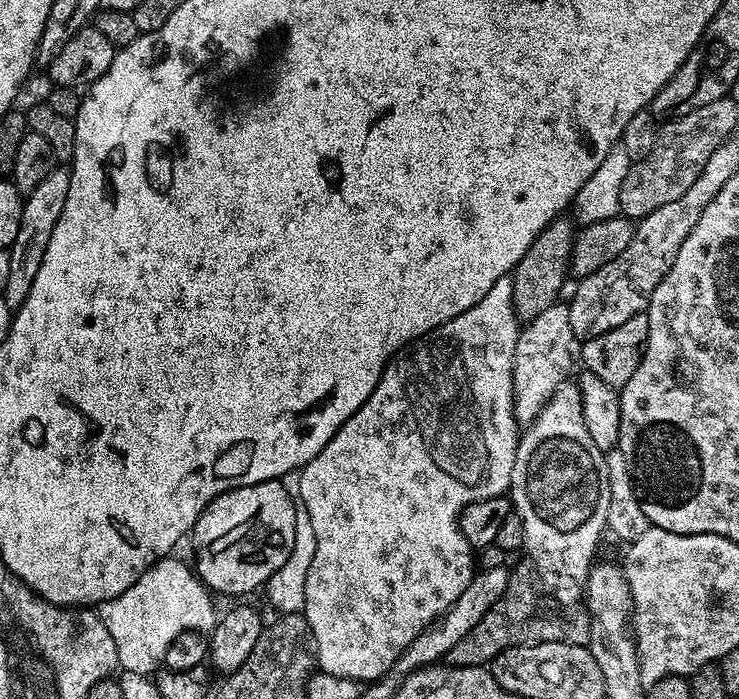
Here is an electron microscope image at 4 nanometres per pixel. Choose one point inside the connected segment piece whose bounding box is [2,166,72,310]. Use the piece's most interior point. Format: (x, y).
(43, 206)

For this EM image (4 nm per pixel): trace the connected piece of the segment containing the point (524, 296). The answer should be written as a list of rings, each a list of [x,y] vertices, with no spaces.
[[[561,214],[530,242],[530,250],[522,254],[515,272],[511,273],[512,285],[514,286],[514,310],[516,318],[521,322],[527,322],[538,318],[542,310],[554,306],[560,299],[560,291],[564,283],[570,280],[572,267],[572,247],[576,241],[577,225],[567,215]]]

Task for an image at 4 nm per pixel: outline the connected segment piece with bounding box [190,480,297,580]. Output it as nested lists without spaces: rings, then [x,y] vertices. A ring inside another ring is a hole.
[[[263,480],[250,486],[232,488],[214,498],[192,529],[191,543],[252,544],[252,576],[264,576],[268,580],[289,558],[295,542],[297,501],[282,485],[280,480]]]

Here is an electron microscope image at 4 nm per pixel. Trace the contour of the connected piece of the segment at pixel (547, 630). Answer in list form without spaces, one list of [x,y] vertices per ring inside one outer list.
[[[520,580],[509,583],[506,594],[488,611],[486,618],[466,634],[450,650],[446,657],[447,663],[458,666],[491,665],[492,660],[498,654],[502,654],[507,648],[515,648],[518,644],[541,644],[542,642],[566,642],[567,644],[583,644],[588,642],[588,625],[583,619],[563,620],[560,616],[535,616],[532,613],[532,588],[526,581]]]

